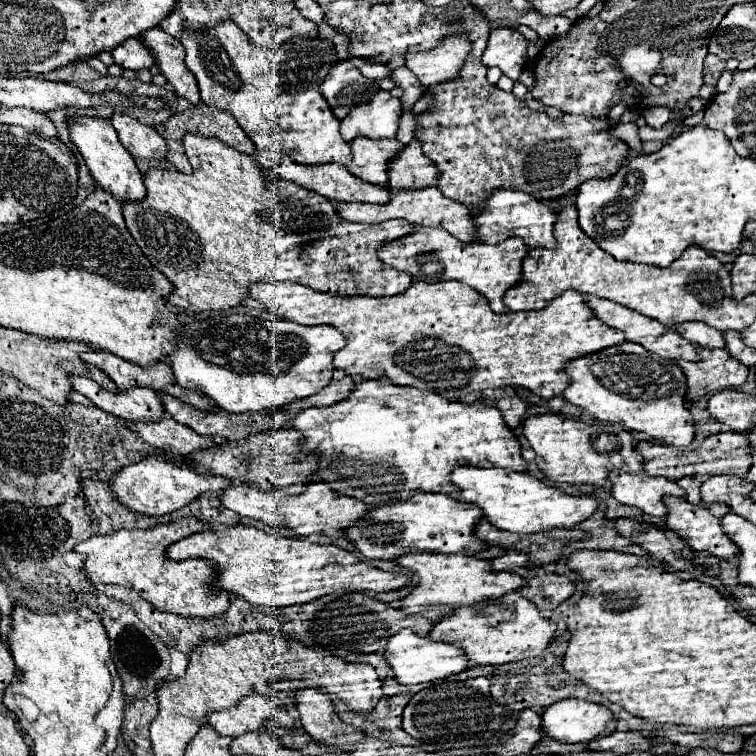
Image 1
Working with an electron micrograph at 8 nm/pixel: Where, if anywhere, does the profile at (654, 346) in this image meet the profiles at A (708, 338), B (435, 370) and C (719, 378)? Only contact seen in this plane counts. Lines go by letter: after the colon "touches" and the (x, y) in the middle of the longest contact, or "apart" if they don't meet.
A: touches (685, 338)
B: touches (603, 321)
C: touches (692, 360)

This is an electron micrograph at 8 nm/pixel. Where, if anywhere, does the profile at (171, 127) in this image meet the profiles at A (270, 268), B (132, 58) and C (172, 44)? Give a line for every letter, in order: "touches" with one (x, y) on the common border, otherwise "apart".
A: touches (205, 137)
B: apart
C: touches (193, 104)

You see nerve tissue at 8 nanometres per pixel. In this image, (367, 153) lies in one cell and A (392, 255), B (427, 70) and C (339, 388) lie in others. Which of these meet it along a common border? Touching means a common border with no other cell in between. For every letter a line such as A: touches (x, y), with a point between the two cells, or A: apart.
A: apart
B: apart
C: apart

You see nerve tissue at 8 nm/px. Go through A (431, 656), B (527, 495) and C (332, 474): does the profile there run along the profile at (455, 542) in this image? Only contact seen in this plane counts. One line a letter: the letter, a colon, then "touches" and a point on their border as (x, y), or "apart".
A: apart
B: touches (470, 503)
C: touches (411, 497)

